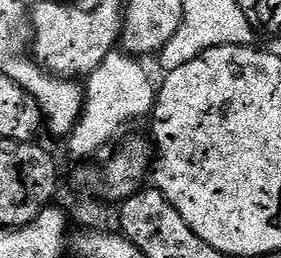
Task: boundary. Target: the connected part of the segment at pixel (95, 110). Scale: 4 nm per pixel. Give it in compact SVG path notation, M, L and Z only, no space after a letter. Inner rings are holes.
M115 51L107 55L104 63L85 78L86 102L80 119L68 138L72 156L94 157L101 149L109 150L133 121L138 121L141 117L149 118L153 114L156 85L155 82L150 82L150 77L142 65L145 64L139 58Z

